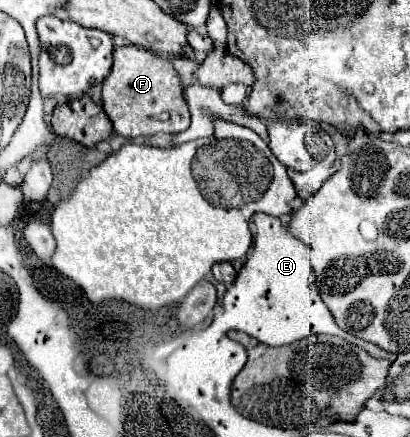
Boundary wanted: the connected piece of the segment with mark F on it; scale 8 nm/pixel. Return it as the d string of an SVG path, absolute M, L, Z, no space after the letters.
M138 46L114 48L114 64L102 82L102 100L114 132L124 138L154 136L158 132L178 134L190 126L188 104L184 102L184 84L170 60Z

